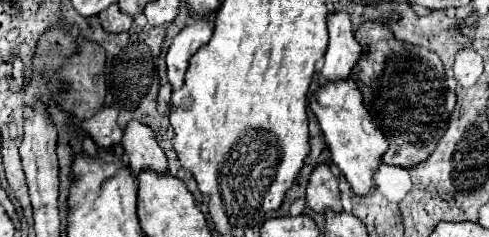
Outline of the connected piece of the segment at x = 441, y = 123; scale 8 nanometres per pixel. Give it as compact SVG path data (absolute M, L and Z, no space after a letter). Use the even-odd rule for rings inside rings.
M363 23L355 31L355 39L363 45L363 59L351 71L351 79L363 93L365 109L389 141L383 163L413 167L431 155L447 129L455 105L455 93L445 83L443 63L435 53L395 39L383 23Z

